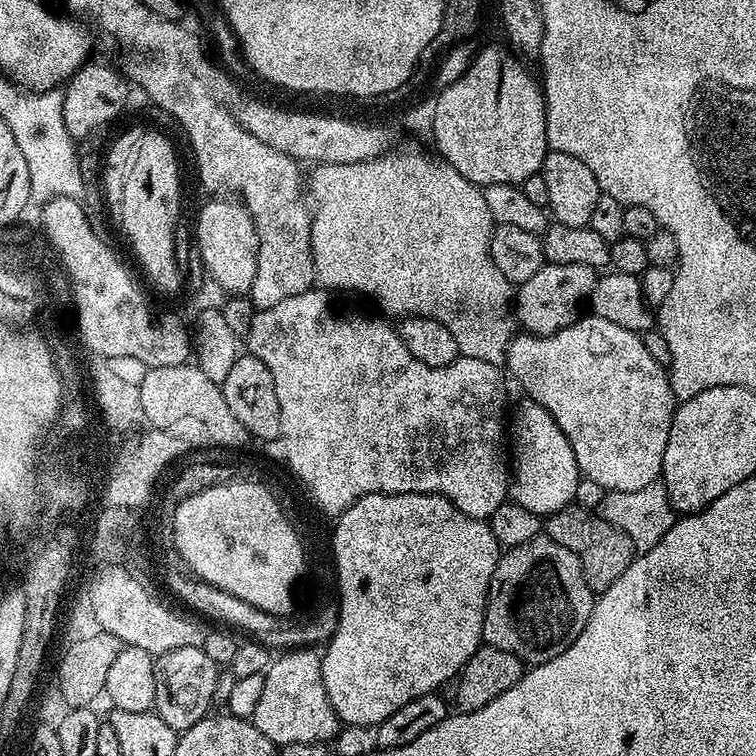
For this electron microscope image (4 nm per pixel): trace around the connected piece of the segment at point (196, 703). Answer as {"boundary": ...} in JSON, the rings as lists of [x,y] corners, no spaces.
{"boundary":[[[181,646],[178,650],[166,650],[166,654],[155,657],[154,694],[156,715],[177,734],[190,730],[214,708],[214,686],[221,669],[198,646]]]}

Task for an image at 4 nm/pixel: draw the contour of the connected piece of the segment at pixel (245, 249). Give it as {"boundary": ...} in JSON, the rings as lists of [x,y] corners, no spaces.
{"boundary":[[[212,198],[209,204],[201,203],[195,217],[196,244],[202,254],[204,270],[212,280],[228,292],[229,297],[251,293],[254,286],[254,270],[258,270],[258,234],[250,214],[236,198]]]}

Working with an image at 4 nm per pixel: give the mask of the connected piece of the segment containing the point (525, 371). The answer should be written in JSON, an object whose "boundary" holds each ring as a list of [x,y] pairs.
{"boundary":[[[584,314],[570,326],[566,326],[549,336],[516,334],[513,335],[512,341],[508,344],[506,372],[509,377],[512,375],[520,383],[521,390],[525,392],[523,395],[527,399],[533,400],[538,406],[542,406],[554,418],[554,422],[558,422],[562,434],[566,434],[566,438],[570,442],[570,450],[574,450],[574,458],[578,462],[581,477],[585,481],[593,480],[604,492],[629,492],[630,490],[642,490],[661,479],[666,442],[670,438],[670,426],[678,407],[678,401],[672,392],[672,381],[665,365],[654,362],[654,358],[646,350],[643,339],[637,333],[626,330],[626,326],[618,326],[618,322],[606,322],[606,318]]]}

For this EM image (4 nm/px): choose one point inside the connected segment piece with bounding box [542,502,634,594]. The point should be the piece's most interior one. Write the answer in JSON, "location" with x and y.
{"location":[605,552]}

